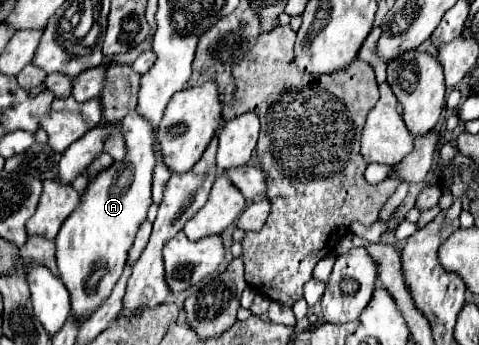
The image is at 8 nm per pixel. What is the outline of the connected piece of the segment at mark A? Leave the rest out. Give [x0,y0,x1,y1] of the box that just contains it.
[57,111,155,319]

